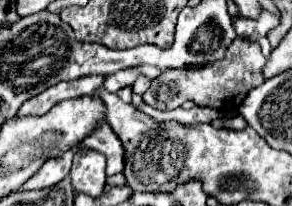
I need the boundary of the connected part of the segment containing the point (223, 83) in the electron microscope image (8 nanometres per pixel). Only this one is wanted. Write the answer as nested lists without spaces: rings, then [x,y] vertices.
[[[236,37],[228,47],[228,53],[222,61],[208,63],[192,69],[166,69],[160,77],[156,77],[150,89],[142,95],[144,101],[160,111],[170,111],[180,107],[186,101],[194,101],[198,107],[212,107],[216,111],[236,111],[250,89],[258,87],[264,81],[262,69],[266,65],[266,57],[256,41],[248,41]]]

